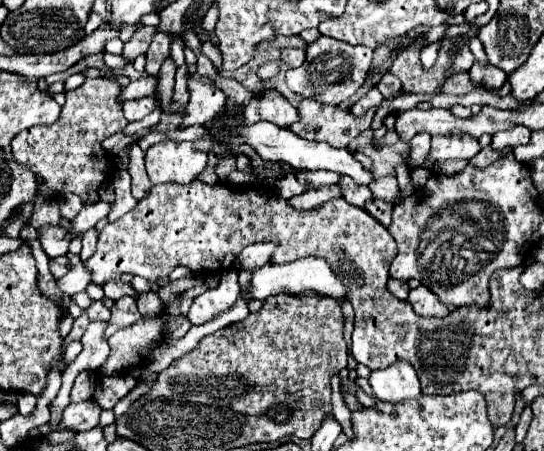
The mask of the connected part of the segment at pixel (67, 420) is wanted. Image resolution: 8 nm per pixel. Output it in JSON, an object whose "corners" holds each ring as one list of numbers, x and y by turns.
{"corners":[[83,401,80,403,71,403,63,415,61,415,61,421,57,427,51,427,51,425,39,425,37,431,41,435,47,435,51,431,63,431,63,429,71,429,75,433,79,431,87,431,87,429,93,429,99,425,99,415,101,415,102,409,96,404,90,401]]}

